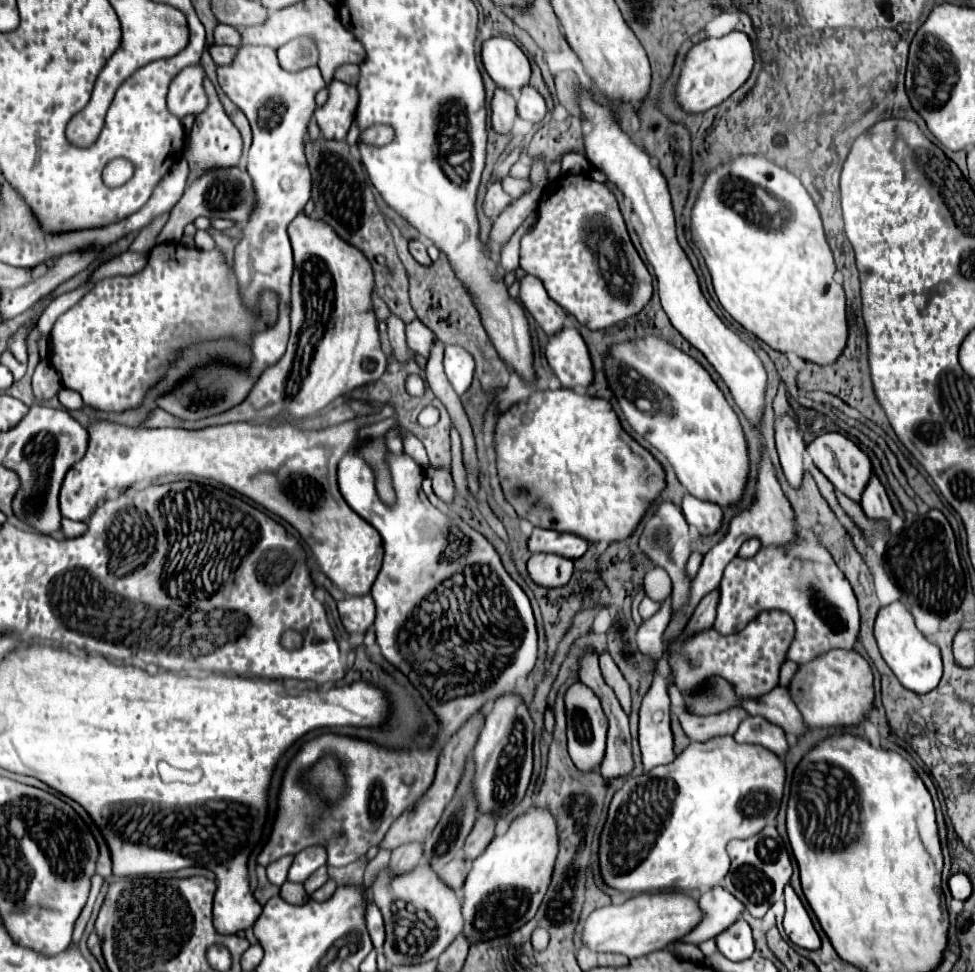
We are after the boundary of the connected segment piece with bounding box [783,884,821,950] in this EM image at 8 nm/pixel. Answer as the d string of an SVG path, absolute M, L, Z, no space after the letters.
M787 884L785 886L785 918L783 918L783 928L789 940L795 946L807 948L807 950L815 950L819 948L819 934L813 928L813 922L803 906L803 902L799 900L799 896L795 894L795 890Z

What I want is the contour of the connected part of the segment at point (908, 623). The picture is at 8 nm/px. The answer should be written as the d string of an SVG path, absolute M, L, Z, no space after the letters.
M893 602L879 610L877 620L875 620L875 638L877 638L883 660L893 670L893 674L897 674L897 680L905 688L909 688L913 692L929 692L931 688L935 688L939 684L941 674L943 674L941 652L933 642L929 642L917 630L913 616L905 608L903 602Z

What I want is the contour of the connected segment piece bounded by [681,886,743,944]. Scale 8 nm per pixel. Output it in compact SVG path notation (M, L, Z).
M713 886L711 890L703 892L699 898L701 910L705 912L705 920L687 936L681 938L681 942L691 942L691 944L701 944L719 932L725 930L725 926L731 926L737 918L739 912L743 910L743 904L729 894L723 886Z

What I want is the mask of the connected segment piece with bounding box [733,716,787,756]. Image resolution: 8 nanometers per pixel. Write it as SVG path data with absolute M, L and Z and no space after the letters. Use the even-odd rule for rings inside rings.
M749 716L739 724L739 730L733 736L737 742L759 744L773 750L777 756L787 752L787 740L781 726L769 726L769 720L759 716Z

